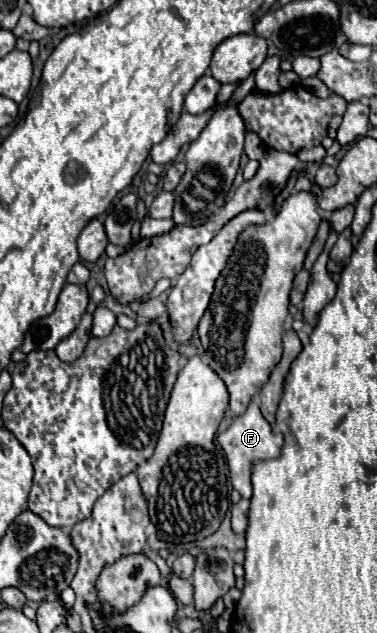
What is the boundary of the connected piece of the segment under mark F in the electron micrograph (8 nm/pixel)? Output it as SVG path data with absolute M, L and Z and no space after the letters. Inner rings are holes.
M250 402L246 412L236 416L232 420L232 424L222 434L218 434L218 444L222 446L222 450L226 454L226 462L228 462L228 470L230 470L230 482L232 482L234 490L238 490L242 498L250 498L252 496L252 486L250 486L252 462L276 458L280 454L280 448L282 448L282 434L274 434L270 424L260 414L258 404Z

